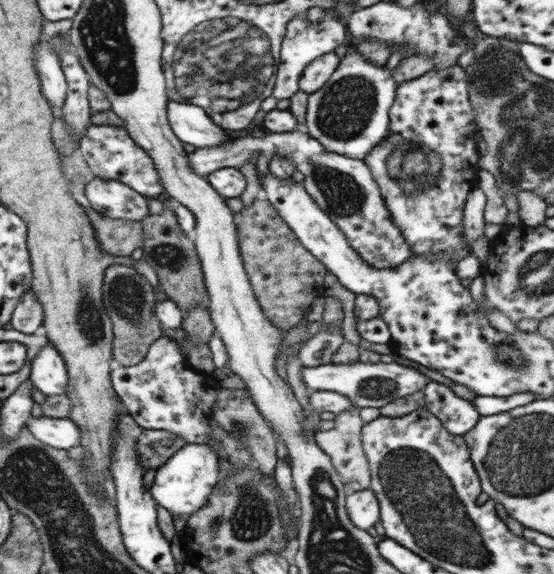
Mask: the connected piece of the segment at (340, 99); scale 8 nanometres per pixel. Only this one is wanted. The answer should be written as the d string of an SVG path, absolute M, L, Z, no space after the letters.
M350 42L349 52L340 60L331 78L319 91L309 94L306 117L308 134L331 152L364 161L387 138L390 109L397 87L390 70L367 61L356 51L354 42Z

